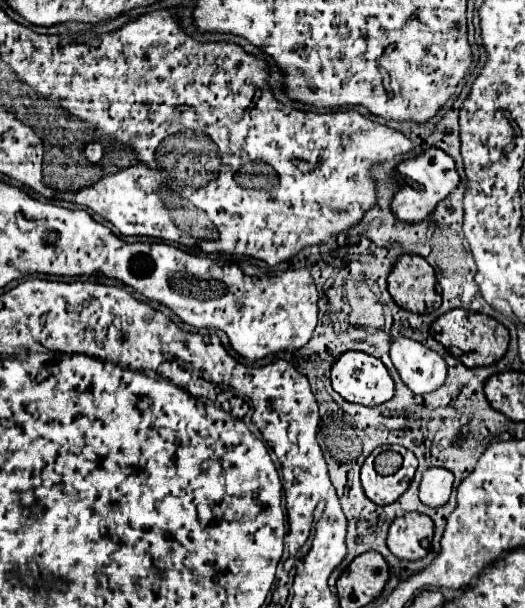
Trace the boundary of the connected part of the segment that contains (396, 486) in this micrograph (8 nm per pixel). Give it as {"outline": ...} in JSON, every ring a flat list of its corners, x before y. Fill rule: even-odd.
{"outline":[[394,446,394,450,400,452,404,458,404,464,396,474,380,476,374,470,374,466,368,464,368,460,364,460,362,470,360,470,360,480,362,480,362,488,364,488,366,496,378,506,386,506,386,504,396,502,410,486,410,480,416,472,416,466,418,466,416,456,410,450,406,450,402,446]]}

